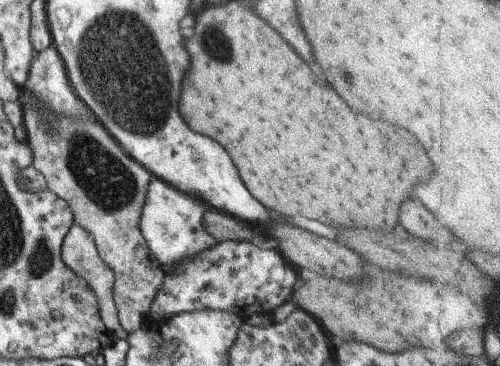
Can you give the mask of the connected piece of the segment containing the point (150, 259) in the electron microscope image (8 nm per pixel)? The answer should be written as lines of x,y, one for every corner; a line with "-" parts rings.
27,97
22,105
27,144
34,155
32,166
44,176
47,189
70,205
74,222
92,234
102,261
113,271
115,281
112,299
116,305
120,325
129,334
141,330
143,321
146,321
150,314
152,301
164,283
160,263
151,253
139,226
142,207
146,201
146,189
154,177
121,148
88,108
84,111
84,117
56,117
52,113
52,107
40,107
32,97

